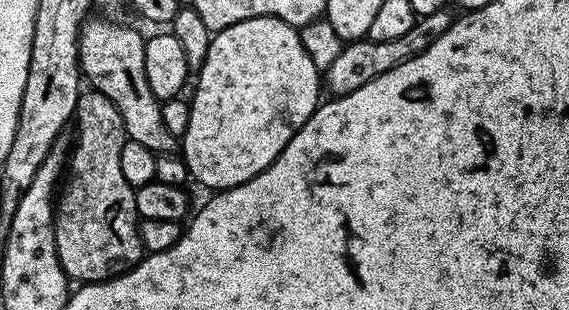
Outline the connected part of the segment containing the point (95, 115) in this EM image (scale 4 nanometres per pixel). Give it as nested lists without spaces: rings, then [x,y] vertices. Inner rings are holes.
[[[94,90],[80,91],[73,124],[79,127],[79,133],[76,134],[75,144],[73,140],[73,147],[69,152],[67,185],[65,180],[54,205],[57,258],[61,262],[61,270],[65,270],[65,274],[72,281],[79,280],[75,282],[80,285],[98,284],[135,268],[145,255],[139,237],[141,217],[135,201],[136,189],[131,188],[121,175],[121,146],[125,146],[129,137],[117,106],[113,106],[113,102],[105,98],[105,94]]]

